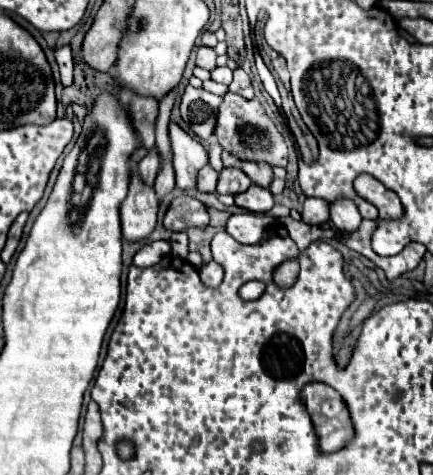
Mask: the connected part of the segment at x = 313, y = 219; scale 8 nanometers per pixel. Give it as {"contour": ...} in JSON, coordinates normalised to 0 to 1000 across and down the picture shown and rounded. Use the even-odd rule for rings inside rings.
{"contour":[[[707,419],[697,436],[697,465],[711,474],[744,474],[762,461],[762,432],[744,419]]]}

